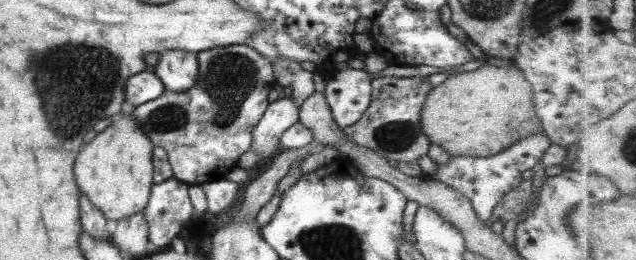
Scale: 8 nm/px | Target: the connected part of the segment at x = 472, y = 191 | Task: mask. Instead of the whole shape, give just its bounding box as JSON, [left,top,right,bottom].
[430,133,550,221]

